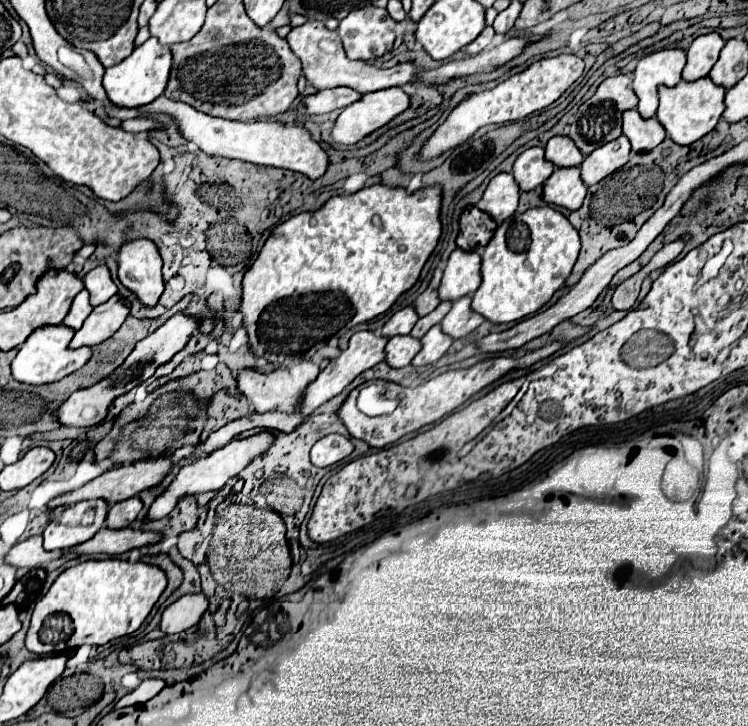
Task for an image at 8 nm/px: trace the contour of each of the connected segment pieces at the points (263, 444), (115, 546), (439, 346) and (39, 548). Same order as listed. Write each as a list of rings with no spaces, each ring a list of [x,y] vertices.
[[[263,430],[261,434],[255,434],[255,436],[251,436],[251,438],[233,440],[233,442],[229,442],[225,448],[221,448],[221,450],[217,450],[217,452],[205,456],[203,460],[201,460],[201,458],[195,460],[195,464],[193,464],[193,462],[191,462],[191,464],[185,464],[185,466],[179,470],[179,474],[175,476],[175,480],[171,482],[171,486],[167,488],[167,492],[161,494],[161,496],[153,502],[153,506],[151,506],[151,510],[149,510],[149,518],[155,520],[155,518],[167,516],[167,514],[177,506],[179,498],[185,496],[185,494],[201,494],[201,492],[209,492],[209,490],[221,490],[221,488],[227,484],[227,480],[231,480],[235,474],[239,474],[239,470],[243,470],[257,454],[265,452],[271,444],[273,444],[273,434],[267,432],[267,430]]]
[[[101,528],[91,540],[69,548],[71,552],[79,554],[109,554],[109,556],[119,556],[125,554],[133,548],[143,548],[161,542],[163,534],[161,532],[149,532],[149,530],[139,530],[139,528],[123,528],[123,530],[109,530]]]
[[[437,324],[437,326],[433,326],[433,328],[421,338],[421,350],[419,350],[419,354],[411,360],[411,364],[413,364],[415,368],[433,364],[433,362],[437,362],[437,360],[449,350],[451,344],[453,344],[453,340],[451,340],[447,334],[443,334],[443,332],[441,332],[441,326]]]
[[[31,536],[19,544],[15,544],[7,556],[5,562],[17,568],[37,568],[45,562],[51,562],[55,558],[61,558],[65,552],[69,550],[55,550],[55,552],[47,552],[43,548],[43,536]]]

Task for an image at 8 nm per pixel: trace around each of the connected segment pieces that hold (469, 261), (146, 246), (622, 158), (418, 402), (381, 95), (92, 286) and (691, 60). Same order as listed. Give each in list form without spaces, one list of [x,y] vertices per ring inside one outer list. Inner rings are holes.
[[[453,250],[443,272],[443,280],[439,286],[439,300],[441,302],[455,302],[461,296],[473,294],[479,288],[479,268],[481,256],[477,252]]]
[[[133,240],[125,244],[119,252],[119,280],[121,284],[135,294],[143,308],[153,308],[163,294],[163,276],[161,276],[161,256],[157,246],[151,240]]]
[[[619,136],[617,140],[591,152],[581,164],[581,180],[585,182],[585,186],[593,186],[609,174],[617,172],[623,164],[627,164],[629,152],[631,146],[625,136]]]
[[[549,342],[545,346],[541,346],[539,350],[533,350],[533,352],[527,352],[523,358],[505,358],[505,356],[499,356],[499,358],[489,358],[485,362],[479,362],[475,364],[473,368],[467,368],[467,370],[451,370],[451,372],[445,372],[417,388],[403,388],[399,384],[393,384],[393,382],[383,382],[389,392],[393,396],[401,396],[399,398],[399,406],[391,412],[391,414],[385,414],[385,416],[375,416],[375,418],[369,418],[365,414],[361,414],[357,410],[357,394],[359,394],[359,388],[355,388],[349,398],[345,400],[345,404],[341,406],[339,410],[339,418],[341,422],[347,426],[349,434],[353,438],[359,438],[359,440],[365,440],[369,446],[373,448],[385,448],[393,442],[397,442],[401,436],[405,434],[411,434],[411,432],[417,432],[419,428],[427,426],[427,424],[435,424],[439,422],[441,418],[445,418],[447,414],[451,414],[453,410],[457,410],[463,402],[467,402],[473,394],[477,394],[479,390],[483,390],[485,386],[493,384],[495,380],[499,380],[501,376],[513,372],[513,370],[519,370],[519,368],[529,368],[533,366],[535,362],[543,360],[543,358],[549,358],[551,354],[555,354],[557,350],[561,350],[565,344],[563,342]]]
[[[387,88],[365,94],[359,102],[343,108],[335,122],[333,138],[339,144],[357,144],[371,132],[389,124],[409,108],[409,96],[403,88]]]
[[[97,266],[85,276],[85,290],[89,292],[89,302],[91,306],[99,306],[107,302],[115,292],[117,286],[111,280],[109,268],[107,266]]]
[[[715,32],[695,38],[691,48],[687,50],[687,64],[683,68],[683,80],[691,82],[691,80],[699,80],[699,78],[707,76],[711,72],[715,60],[719,58],[723,44],[725,44],[723,38]]]

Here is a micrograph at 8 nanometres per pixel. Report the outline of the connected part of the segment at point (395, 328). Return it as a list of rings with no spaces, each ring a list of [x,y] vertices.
[[[413,306],[401,308],[399,312],[395,312],[395,314],[385,322],[385,326],[381,328],[381,336],[385,336],[385,338],[405,336],[405,334],[411,332],[411,328],[415,326],[417,320],[419,320],[419,316],[415,314]]]

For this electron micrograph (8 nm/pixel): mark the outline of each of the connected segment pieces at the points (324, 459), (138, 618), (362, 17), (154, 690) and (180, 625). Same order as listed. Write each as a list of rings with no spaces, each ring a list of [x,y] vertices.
[[[329,434],[315,442],[311,448],[311,464],[317,468],[327,468],[343,458],[347,458],[353,452],[353,444],[349,438],[341,434]]]
[[[87,560],[73,568],[67,568],[59,574],[59,578],[53,582],[49,592],[35,604],[31,626],[25,638],[25,646],[29,652],[45,656],[45,654],[65,654],[67,650],[75,650],[81,644],[89,646],[101,646],[115,638],[121,638],[125,634],[135,632],[145,618],[149,616],[151,608],[159,600],[161,592],[167,586],[165,572],[157,566],[149,566],[143,562],[125,562],[125,560]]]
[[[359,8],[341,20],[337,32],[349,60],[371,60],[391,52],[395,42],[395,22],[385,8]]]
[[[143,680],[133,692],[129,692],[127,696],[123,696],[115,708],[125,708],[125,706],[133,706],[133,704],[143,704],[147,700],[151,700],[153,696],[157,696],[163,688],[165,688],[165,680]]]
[[[203,592],[185,594],[183,598],[179,598],[177,602],[165,608],[161,618],[161,630],[165,634],[177,634],[177,632],[189,630],[195,624],[199,624],[207,608],[209,608],[209,598]]]

